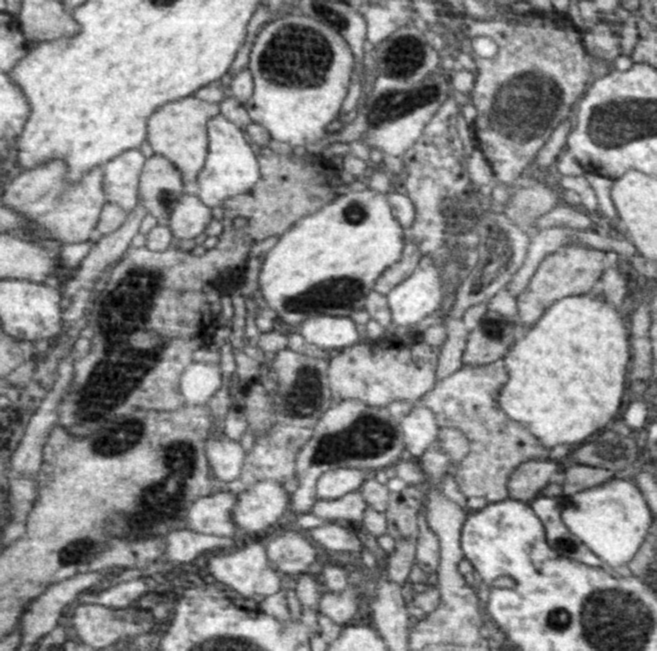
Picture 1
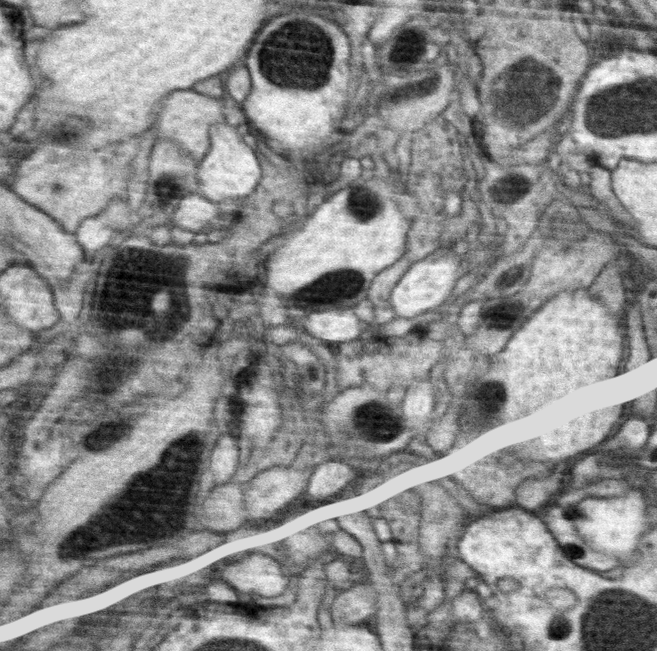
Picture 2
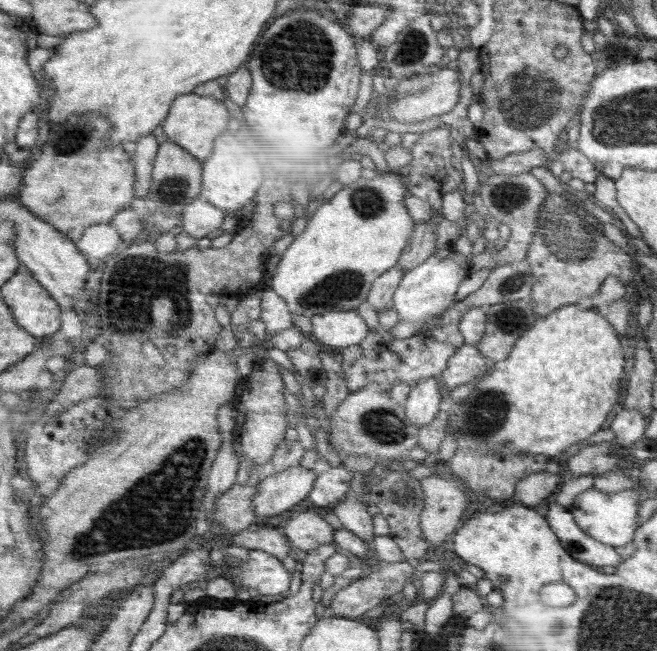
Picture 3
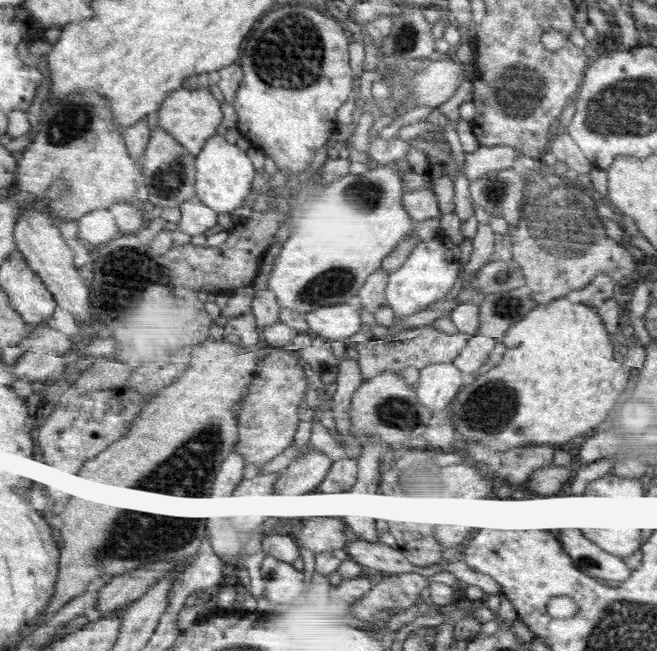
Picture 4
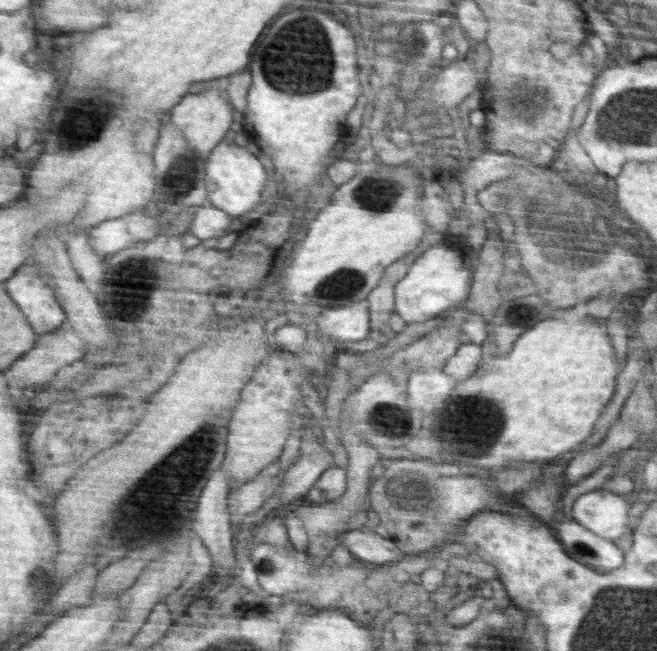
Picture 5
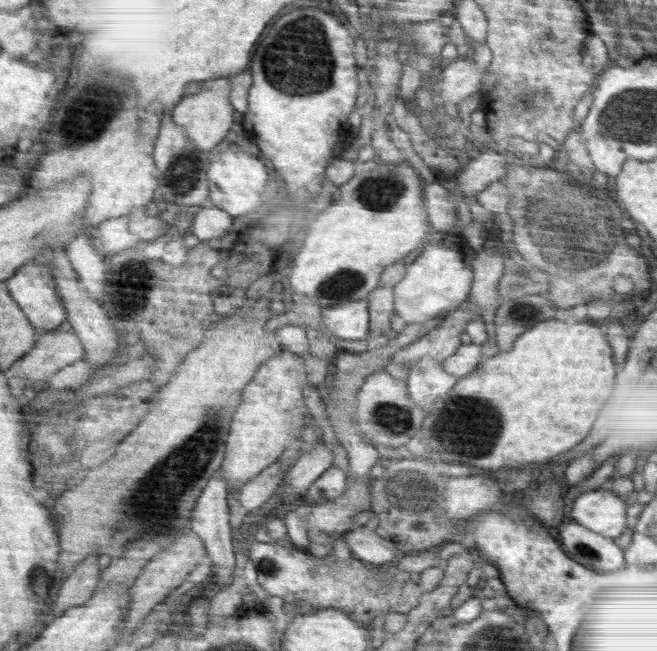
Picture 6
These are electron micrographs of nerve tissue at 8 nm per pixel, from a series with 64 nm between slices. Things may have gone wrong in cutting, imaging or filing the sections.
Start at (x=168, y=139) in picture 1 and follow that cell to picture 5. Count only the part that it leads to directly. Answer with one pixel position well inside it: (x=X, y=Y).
(x=202, y=119)

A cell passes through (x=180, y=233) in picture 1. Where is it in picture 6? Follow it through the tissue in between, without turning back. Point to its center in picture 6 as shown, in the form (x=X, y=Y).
(x=212, y=223)

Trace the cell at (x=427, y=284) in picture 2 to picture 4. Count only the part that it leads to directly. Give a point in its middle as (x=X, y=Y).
(x=432, y=269)

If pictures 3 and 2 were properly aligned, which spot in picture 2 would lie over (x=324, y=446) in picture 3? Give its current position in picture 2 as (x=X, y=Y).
(x=321, y=439)

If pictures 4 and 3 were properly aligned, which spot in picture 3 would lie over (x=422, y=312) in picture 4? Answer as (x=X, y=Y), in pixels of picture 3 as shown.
(x=431, y=320)

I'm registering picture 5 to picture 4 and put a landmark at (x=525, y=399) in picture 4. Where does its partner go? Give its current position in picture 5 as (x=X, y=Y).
(x=514, y=412)

